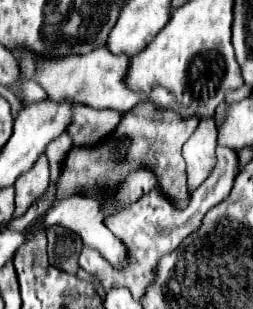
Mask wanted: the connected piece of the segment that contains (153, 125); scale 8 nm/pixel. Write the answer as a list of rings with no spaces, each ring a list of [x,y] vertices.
[[[132,107],[130,111],[122,113],[118,127],[112,135],[106,135],[96,145],[86,147],[72,147],[60,165],[60,177],[56,181],[56,199],[66,199],[74,195],[84,195],[94,199],[100,205],[100,211],[106,217],[116,215],[124,209],[124,205],[116,203],[116,193],[122,187],[124,179],[130,173],[138,171],[140,167],[152,169],[156,173],[158,185],[164,193],[178,201],[178,207],[188,205],[188,185],[186,185],[186,165],[182,159],[182,145],[188,141],[192,131],[198,127],[198,119],[190,117],[184,119],[180,115],[156,119],[150,113],[174,113],[174,111],[160,111],[146,107]]]

